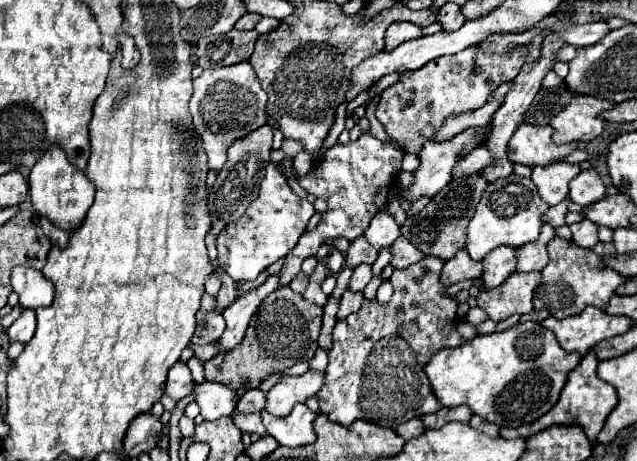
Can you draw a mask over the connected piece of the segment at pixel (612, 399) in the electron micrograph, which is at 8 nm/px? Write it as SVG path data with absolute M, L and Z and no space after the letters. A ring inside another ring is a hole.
M592 349L592 351L580 361L580 365L568 375L568 381L566 381L566 385L564 385L564 389L562 389L562 393L560 393L558 403L556 403L546 415L542 415L540 419L536 419L536 421L532 421L532 423L520 425L520 427L512 427L512 429L504 427L504 429L500 431L500 437L504 437L504 439L532 437L534 433L538 433L538 431L542 431L542 429L548 429L548 427L552 427L552 425L580 425L580 427L584 427L588 439L594 443L594 441L596 441L596 435L598 435L600 429L604 427L606 417L608 417L610 411L618 405L618 393L616 393L616 389L614 389L610 383L606 383L606 381L602 381L602 379L598 377L596 367L598 367L598 357L596 357L596 351Z

